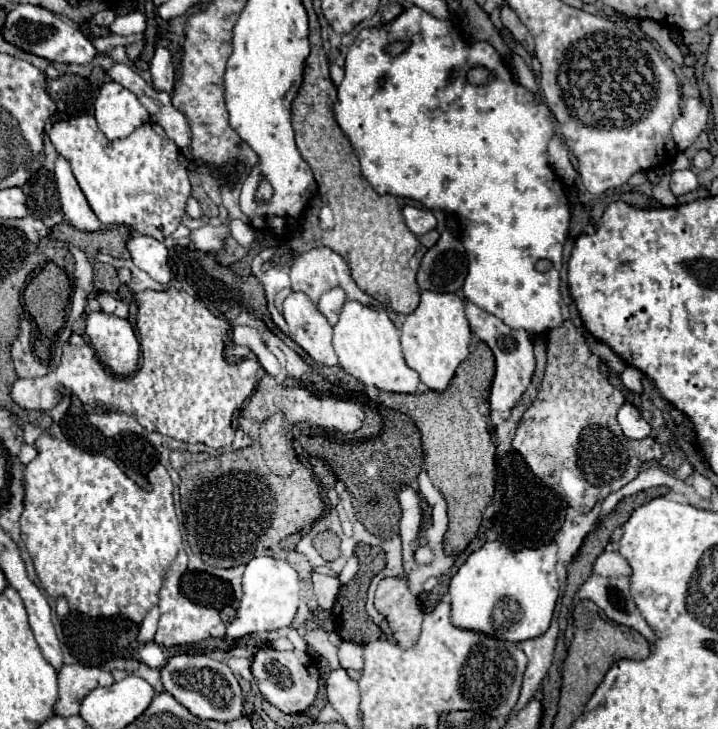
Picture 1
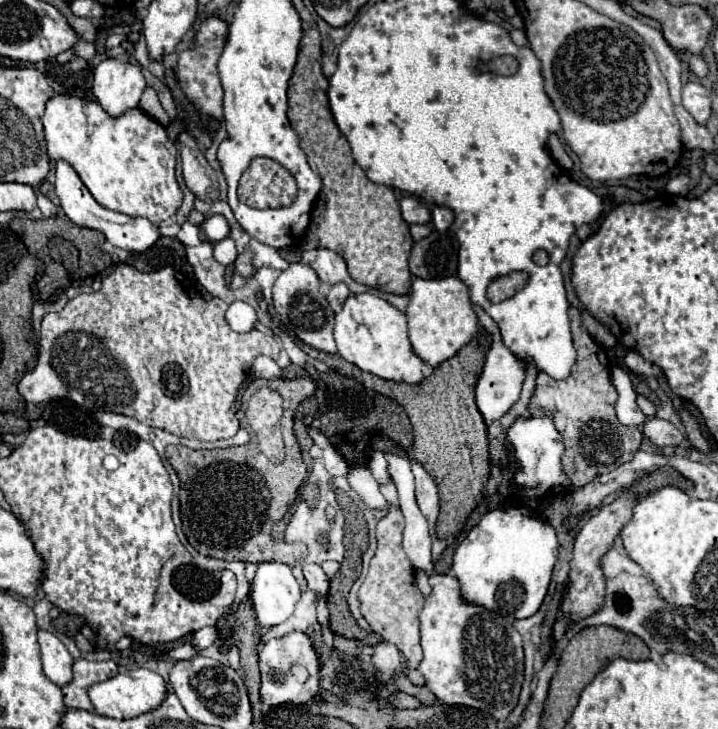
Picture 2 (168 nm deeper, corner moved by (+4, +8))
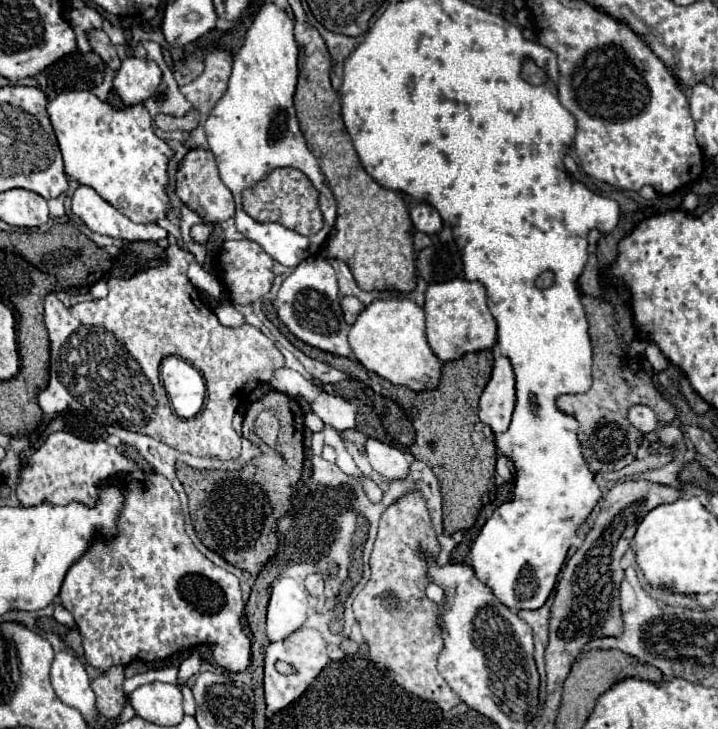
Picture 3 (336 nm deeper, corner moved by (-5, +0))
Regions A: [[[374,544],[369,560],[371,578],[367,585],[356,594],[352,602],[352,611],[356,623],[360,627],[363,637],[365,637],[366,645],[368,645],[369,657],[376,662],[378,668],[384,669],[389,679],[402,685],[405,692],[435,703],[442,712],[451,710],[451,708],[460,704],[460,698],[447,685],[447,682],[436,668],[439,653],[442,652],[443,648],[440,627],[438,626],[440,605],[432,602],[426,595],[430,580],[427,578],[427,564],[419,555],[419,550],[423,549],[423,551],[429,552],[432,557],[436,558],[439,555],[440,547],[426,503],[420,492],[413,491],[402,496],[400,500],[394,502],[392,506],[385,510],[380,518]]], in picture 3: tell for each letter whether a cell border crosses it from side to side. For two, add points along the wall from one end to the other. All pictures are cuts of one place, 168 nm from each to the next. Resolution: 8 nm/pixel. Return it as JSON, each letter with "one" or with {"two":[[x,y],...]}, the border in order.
{"A":"one"}

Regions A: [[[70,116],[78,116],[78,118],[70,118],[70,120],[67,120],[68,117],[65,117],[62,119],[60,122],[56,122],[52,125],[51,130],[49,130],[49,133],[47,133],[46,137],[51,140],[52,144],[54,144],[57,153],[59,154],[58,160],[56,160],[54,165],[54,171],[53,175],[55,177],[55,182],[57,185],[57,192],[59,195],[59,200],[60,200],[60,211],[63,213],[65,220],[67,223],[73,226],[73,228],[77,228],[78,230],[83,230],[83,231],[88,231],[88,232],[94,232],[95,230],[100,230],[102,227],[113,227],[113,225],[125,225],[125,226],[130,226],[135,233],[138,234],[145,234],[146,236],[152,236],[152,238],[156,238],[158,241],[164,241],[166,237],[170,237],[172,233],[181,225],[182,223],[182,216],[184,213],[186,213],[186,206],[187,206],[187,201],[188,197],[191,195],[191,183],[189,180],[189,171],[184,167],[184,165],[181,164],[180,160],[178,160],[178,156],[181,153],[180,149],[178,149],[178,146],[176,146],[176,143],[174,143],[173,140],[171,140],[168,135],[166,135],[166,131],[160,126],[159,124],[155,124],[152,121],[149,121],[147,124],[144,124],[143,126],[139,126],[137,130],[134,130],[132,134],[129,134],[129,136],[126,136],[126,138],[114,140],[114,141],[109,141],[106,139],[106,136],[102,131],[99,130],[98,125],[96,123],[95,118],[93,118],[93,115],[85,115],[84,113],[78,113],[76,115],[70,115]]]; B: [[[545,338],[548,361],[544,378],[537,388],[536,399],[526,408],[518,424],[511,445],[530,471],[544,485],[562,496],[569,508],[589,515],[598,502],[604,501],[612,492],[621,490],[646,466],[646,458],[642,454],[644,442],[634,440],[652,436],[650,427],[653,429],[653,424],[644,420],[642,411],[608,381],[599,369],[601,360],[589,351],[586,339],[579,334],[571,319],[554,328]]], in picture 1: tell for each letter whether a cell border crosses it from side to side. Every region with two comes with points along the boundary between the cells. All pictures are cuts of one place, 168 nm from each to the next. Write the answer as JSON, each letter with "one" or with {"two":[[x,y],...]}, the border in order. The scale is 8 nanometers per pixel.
{"A":{"two":[[59,155],[69,164],[73,177],[89,208],[102,226]]},"B":{"two":[[628,401],[617,412],[616,419],[622,431],[633,440]]}}

